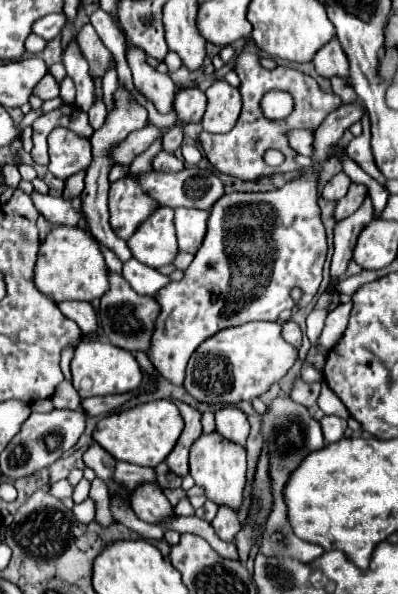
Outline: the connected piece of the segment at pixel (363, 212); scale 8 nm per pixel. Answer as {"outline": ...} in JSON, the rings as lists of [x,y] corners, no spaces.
{"outline":[[[366,198],[366,206],[358,208],[358,214],[352,214],[344,220],[340,220],[334,228],[334,256],[332,256],[332,268],[330,268],[330,286],[328,292],[332,294],[332,302],[326,308],[326,312],[332,312],[340,306],[340,292],[336,290],[336,284],[340,276],[346,272],[348,262],[352,260],[356,238],[362,232],[362,228],[374,220],[372,216],[372,202]]]}

